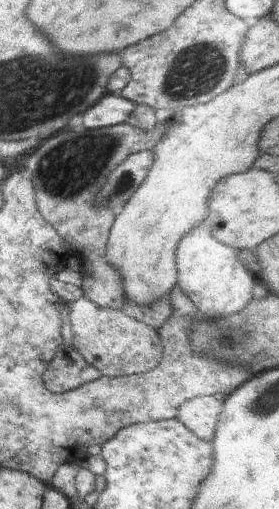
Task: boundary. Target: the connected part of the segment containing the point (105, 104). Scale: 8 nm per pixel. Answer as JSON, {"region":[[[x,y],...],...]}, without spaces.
{"region":[[[107,92],[82,115],[82,128],[98,129],[125,123],[130,114],[136,109],[134,102],[128,101],[121,95]]]}

